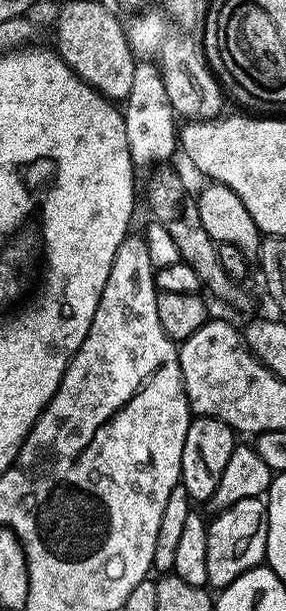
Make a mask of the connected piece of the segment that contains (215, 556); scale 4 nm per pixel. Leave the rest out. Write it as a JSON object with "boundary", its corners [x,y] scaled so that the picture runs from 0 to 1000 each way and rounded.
{"boundary":[[[878,813],[818,823],[797,833],[766,835],[752,845],[755,848],[738,848],[720,882],[720,941],[727,957],[766,967],[818,954],[832,941],[899,930],[927,917],[937,903],[937,828],[913,815]]]}

